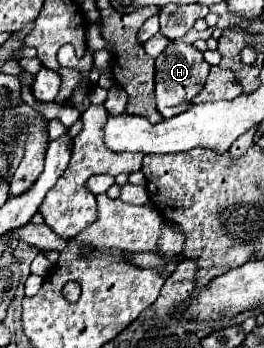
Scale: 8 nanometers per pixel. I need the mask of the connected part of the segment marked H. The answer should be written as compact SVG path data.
M171 41L167 49L155 59L155 99L159 113L169 119L189 109L191 99L203 89L203 83L209 75L211 65L203 59L203 53L197 51L193 45L187 45L183 41Z

